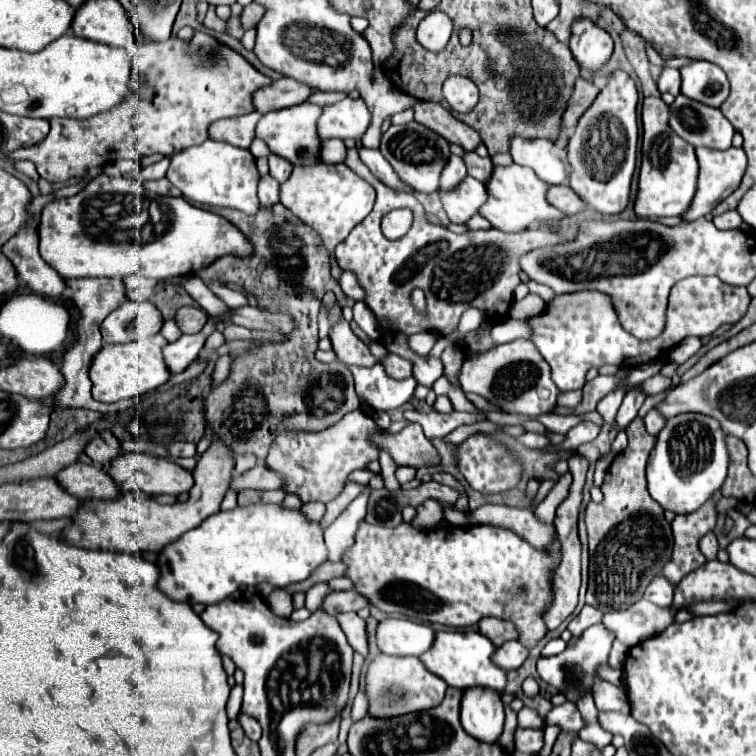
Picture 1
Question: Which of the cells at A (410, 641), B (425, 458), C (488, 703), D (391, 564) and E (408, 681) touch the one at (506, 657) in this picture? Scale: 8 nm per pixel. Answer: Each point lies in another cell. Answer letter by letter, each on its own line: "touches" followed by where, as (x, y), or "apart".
A: apart
B: apart
C: apart
D: touches (523, 645)
E: apart

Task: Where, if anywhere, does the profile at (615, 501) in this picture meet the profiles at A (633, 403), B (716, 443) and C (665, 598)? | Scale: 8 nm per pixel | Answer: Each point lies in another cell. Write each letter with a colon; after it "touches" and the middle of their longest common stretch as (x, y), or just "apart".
A: touches (631, 421)
B: touches (646, 478)
C: touches (649, 583)

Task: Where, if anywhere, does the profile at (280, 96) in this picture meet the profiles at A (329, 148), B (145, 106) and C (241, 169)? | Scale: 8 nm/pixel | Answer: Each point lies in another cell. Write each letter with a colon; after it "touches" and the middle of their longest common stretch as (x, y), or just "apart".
A: apart
B: touches (255, 92)
C: apart

